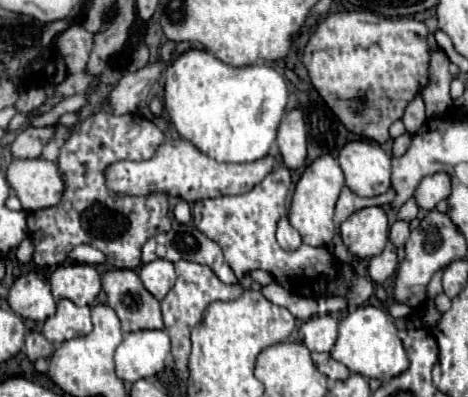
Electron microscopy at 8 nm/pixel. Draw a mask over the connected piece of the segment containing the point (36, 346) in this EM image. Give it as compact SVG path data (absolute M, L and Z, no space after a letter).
M31 332L27 334L27 340L25 340L25 354L31 362L35 362L37 358L49 358L53 354L53 344L39 332Z

